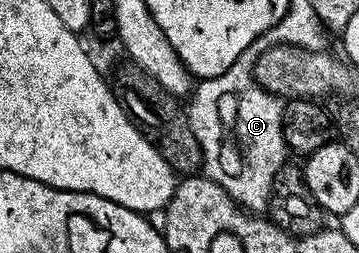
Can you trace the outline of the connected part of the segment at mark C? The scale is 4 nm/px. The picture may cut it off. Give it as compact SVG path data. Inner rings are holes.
M247 52L222 75L200 80L186 111L191 130L202 146L205 176L218 182L242 208L262 214L268 208L274 175L288 158L284 138L286 112L283 101L257 83L253 70L254 58Z

